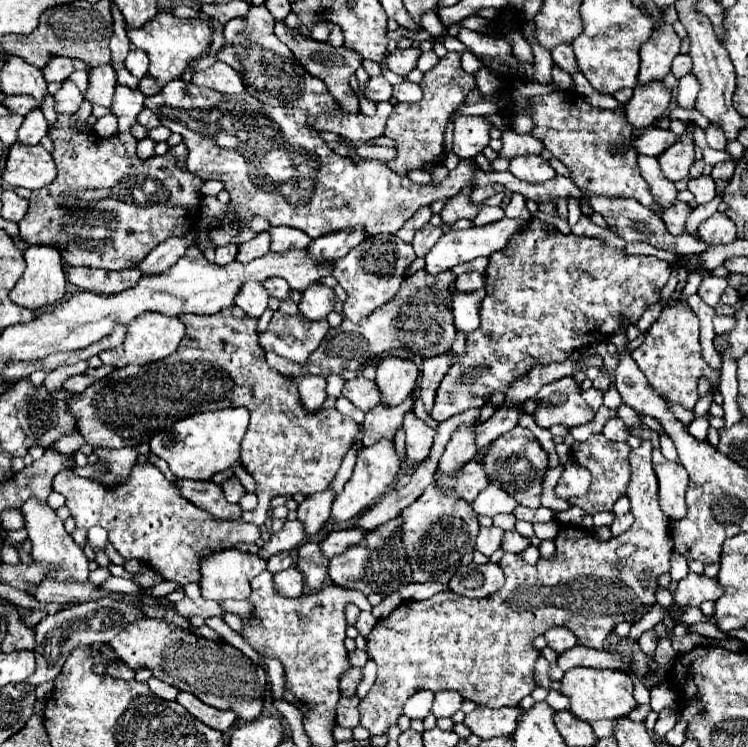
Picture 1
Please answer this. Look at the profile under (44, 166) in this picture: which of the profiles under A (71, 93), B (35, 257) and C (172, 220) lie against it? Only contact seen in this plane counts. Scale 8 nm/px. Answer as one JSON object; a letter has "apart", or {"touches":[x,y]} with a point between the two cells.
{"A":"apart","B":"apart","C":{"touches":[53,179]}}

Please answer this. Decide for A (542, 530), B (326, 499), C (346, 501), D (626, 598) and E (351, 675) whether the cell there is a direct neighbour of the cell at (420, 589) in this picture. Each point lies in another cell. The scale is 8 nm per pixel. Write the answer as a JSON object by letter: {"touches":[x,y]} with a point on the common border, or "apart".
{"A":"apart","B":"apart","C":"apart","D":{"touches":[426,598]},"E":"apart"}

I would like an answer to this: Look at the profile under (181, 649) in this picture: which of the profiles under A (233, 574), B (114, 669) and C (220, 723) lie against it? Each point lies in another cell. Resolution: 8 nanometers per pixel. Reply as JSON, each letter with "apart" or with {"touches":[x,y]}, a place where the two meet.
{"A":"apart","B":{"touches":[127,666]},"C":{"touches":[209,704]}}

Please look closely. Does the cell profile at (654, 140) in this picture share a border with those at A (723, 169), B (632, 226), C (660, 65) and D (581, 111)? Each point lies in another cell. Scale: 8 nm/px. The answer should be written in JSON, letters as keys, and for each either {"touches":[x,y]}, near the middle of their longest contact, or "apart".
{"A":"apart","B":"apart","C":"apart","D":{"touches":[631,137]}}

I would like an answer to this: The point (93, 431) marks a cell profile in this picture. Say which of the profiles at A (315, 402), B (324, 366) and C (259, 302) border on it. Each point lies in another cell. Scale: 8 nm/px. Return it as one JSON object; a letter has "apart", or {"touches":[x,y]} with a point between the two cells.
{"A":{"touches":[300,398]},"B":{"touches":[275,368]},"C":{"touches":[245,312]}}

